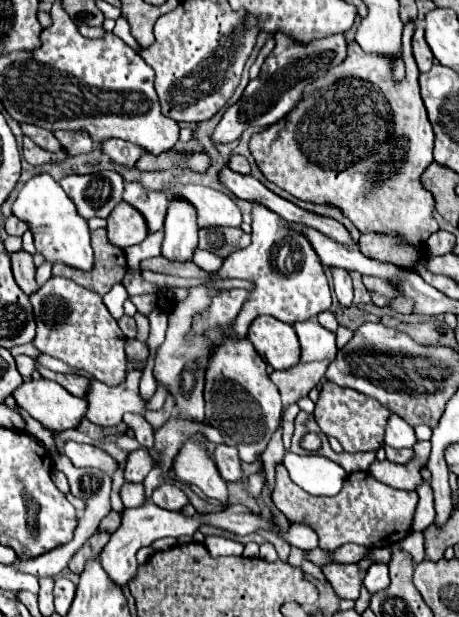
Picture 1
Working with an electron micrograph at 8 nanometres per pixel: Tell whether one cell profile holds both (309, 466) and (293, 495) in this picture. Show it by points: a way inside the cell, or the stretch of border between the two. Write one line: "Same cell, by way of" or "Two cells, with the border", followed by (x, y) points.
Two cells, with the border (283, 464), (294, 484), (300, 486), (308, 494), (316, 496), (332, 497), (338, 494), (343, 488), (347, 473)

